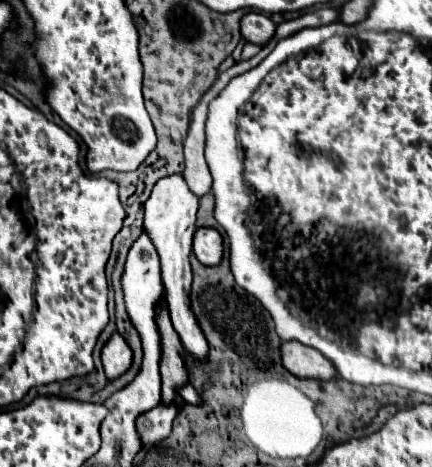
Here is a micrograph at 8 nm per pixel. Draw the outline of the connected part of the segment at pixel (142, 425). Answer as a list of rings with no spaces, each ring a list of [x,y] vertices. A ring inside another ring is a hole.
[[[160,404],[144,414],[140,414],[140,418],[136,420],[140,438],[144,444],[154,444],[162,438],[166,438],[166,434],[170,434],[172,430],[172,422],[178,414],[176,404]]]

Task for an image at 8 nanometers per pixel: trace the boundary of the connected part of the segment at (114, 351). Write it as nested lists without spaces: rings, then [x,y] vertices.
[[[114,332],[110,336],[110,340],[106,342],[106,346],[102,348],[102,364],[104,364],[106,376],[110,380],[118,378],[120,374],[124,374],[130,368],[132,350],[130,350],[128,342],[118,332]]]

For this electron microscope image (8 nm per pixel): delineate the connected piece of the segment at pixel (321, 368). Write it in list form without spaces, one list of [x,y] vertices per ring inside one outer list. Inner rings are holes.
[[[282,342],[280,346],[284,368],[300,378],[330,380],[336,376],[334,366],[316,350],[300,346],[300,342]]]

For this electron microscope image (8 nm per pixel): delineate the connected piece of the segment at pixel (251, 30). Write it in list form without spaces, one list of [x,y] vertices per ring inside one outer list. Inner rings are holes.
[[[260,12],[246,14],[240,22],[240,28],[242,28],[242,38],[258,46],[264,46],[274,36],[274,30],[276,30],[274,22]]]

